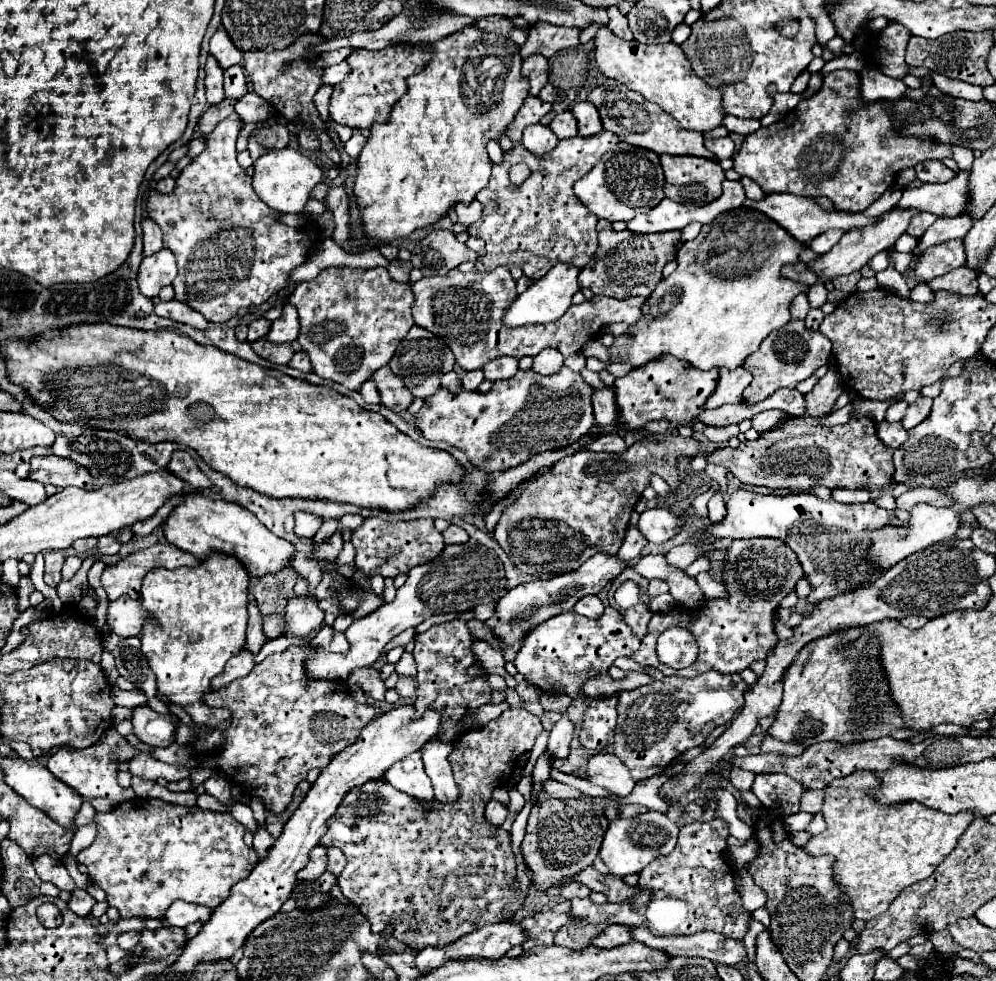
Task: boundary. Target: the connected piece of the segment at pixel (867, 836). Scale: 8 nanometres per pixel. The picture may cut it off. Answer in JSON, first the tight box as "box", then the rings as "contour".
{"box":[804,771,974,921],"contour":[[[854,771],[854,775],[832,781],[822,807],[826,831],[804,845],[808,855],[834,855],[834,883],[850,897],[854,919],[864,921],[882,915],[904,887],[930,877],[974,819],[968,811],[946,815],[920,807],[920,803],[882,807],[868,799],[868,791],[874,787],[878,787],[878,779],[872,771]]]}

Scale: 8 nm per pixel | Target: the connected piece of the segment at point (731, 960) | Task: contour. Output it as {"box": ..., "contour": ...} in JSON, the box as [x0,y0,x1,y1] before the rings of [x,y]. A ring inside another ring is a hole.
{"box":[632,927,746,965],"contour":[[[632,927],[632,939],[644,943],[650,949],[664,951],[666,955],[706,957],[714,963],[738,965],[746,961],[746,947],[742,941],[730,939],[722,933],[700,931],[694,935],[652,935],[646,927]]]}

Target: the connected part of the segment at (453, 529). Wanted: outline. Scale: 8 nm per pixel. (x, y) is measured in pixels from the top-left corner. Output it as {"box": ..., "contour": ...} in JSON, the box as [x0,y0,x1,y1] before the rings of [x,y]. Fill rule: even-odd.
{"box":[442,525,468,543],"contour":[[[450,525],[442,535],[444,535],[444,543],[466,543],[468,541],[468,533],[458,525]]]}

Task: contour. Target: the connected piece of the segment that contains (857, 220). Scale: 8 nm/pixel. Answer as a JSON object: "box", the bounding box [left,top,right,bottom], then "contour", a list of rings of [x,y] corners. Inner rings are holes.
{"box":[744,195,880,243],"contour":[[[766,195],[766,199],[762,201],[750,201],[746,199],[744,203],[746,207],[754,207],[758,211],[762,211],[764,215],[768,215],[770,219],[774,219],[780,227],[784,227],[794,239],[798,239],[800,243],[808,243],[810,239],[814,239],[816,235],[828,231],[828,229],[842,229],[842,231],[850,231],[850,229],[858,229],[858,227],[866,227],[866,225],[874,225],[880,221],[880,217],[866,217],[864,213],[850,213],[850,211],[828,211],[824,207],[820,207],[812,197],[798,197],[798,195]]]}

